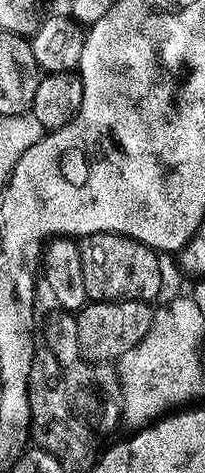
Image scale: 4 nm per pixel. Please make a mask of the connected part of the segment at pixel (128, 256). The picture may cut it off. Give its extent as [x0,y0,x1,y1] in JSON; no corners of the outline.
[79,233,163,301]

